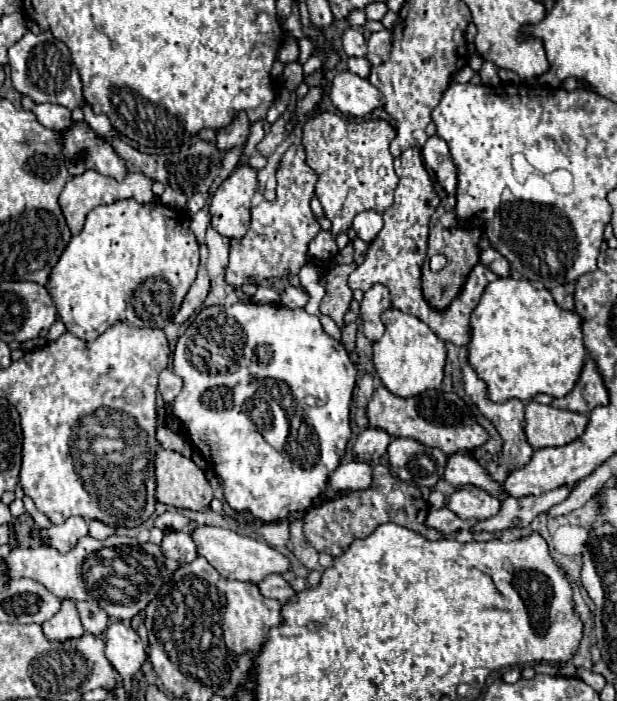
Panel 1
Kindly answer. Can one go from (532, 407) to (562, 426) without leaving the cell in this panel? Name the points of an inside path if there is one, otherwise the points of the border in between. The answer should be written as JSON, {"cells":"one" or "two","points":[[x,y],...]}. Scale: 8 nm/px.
{"cells":"one","points":[[548,419]]}

